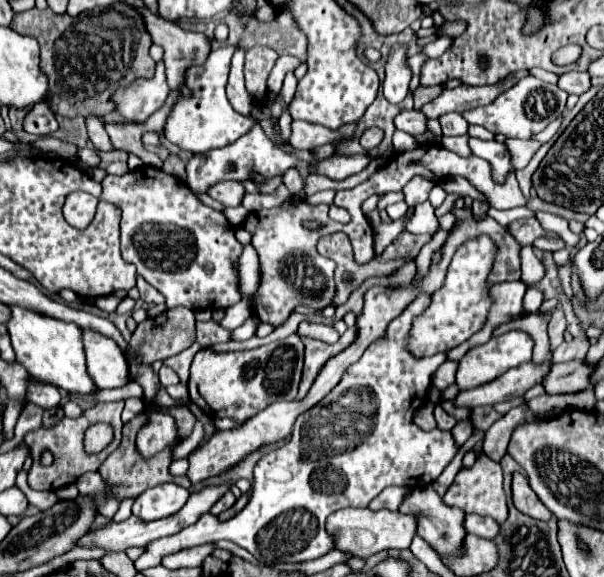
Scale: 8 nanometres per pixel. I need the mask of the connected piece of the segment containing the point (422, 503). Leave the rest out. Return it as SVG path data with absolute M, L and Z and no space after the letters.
M433 486L413 490L413 494L403 500L399 510L407 512L407 514L415 514L419 518L417 534L439 554L439 558L443 558L443 556L461 558L465 554L465 536L467 536L467 532L463 528L465 512L461 508L457 508L457 506L447 506L443 502L443 498L435 492Z

